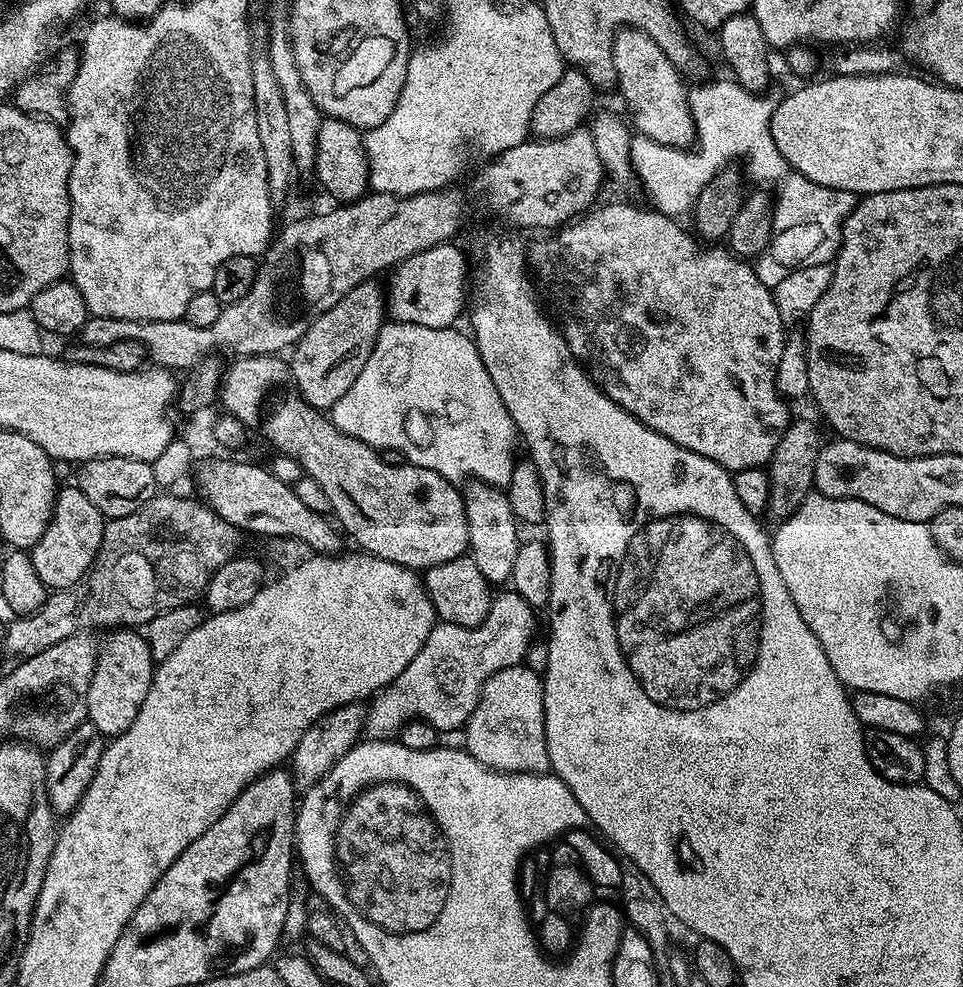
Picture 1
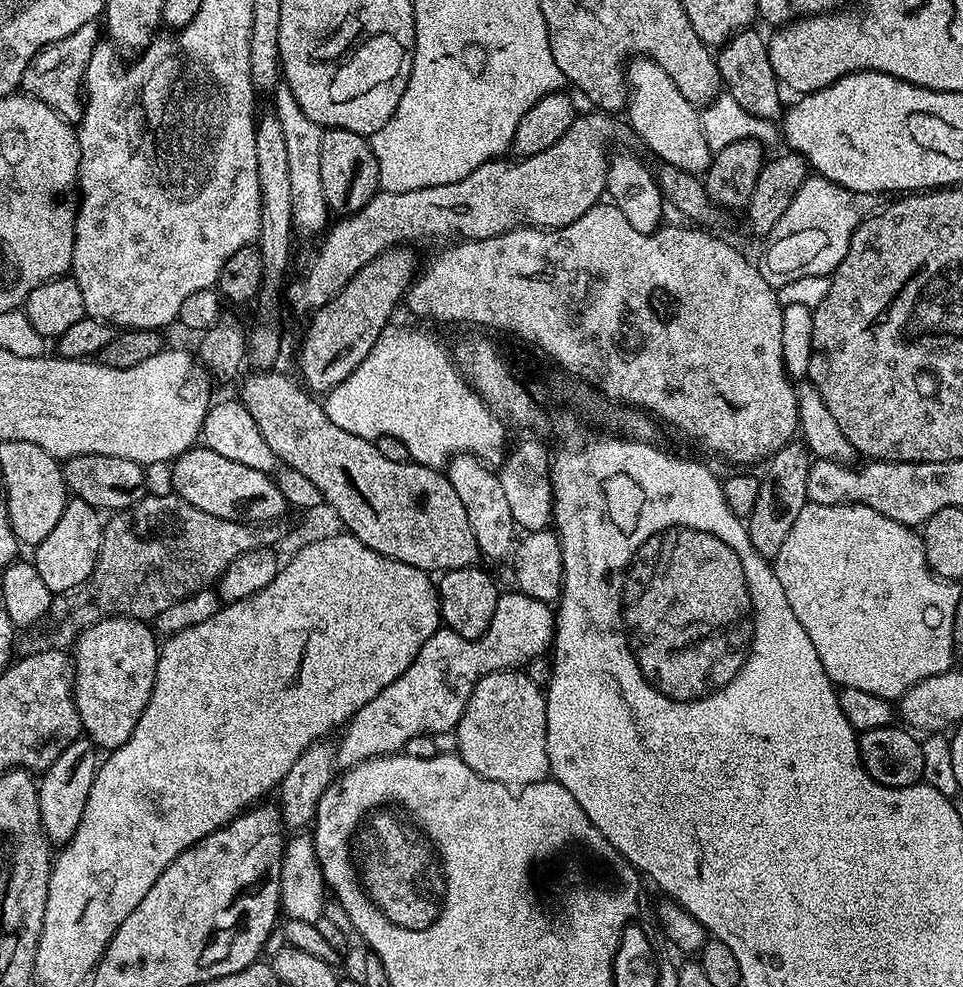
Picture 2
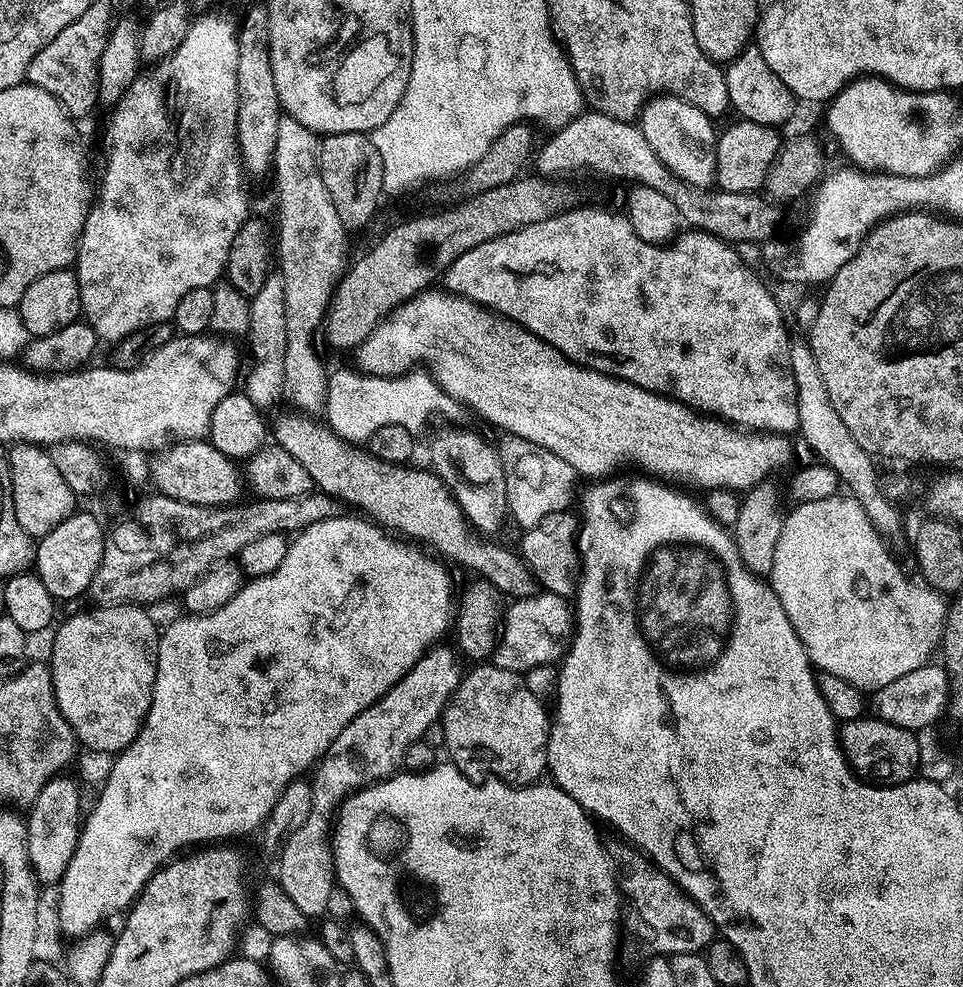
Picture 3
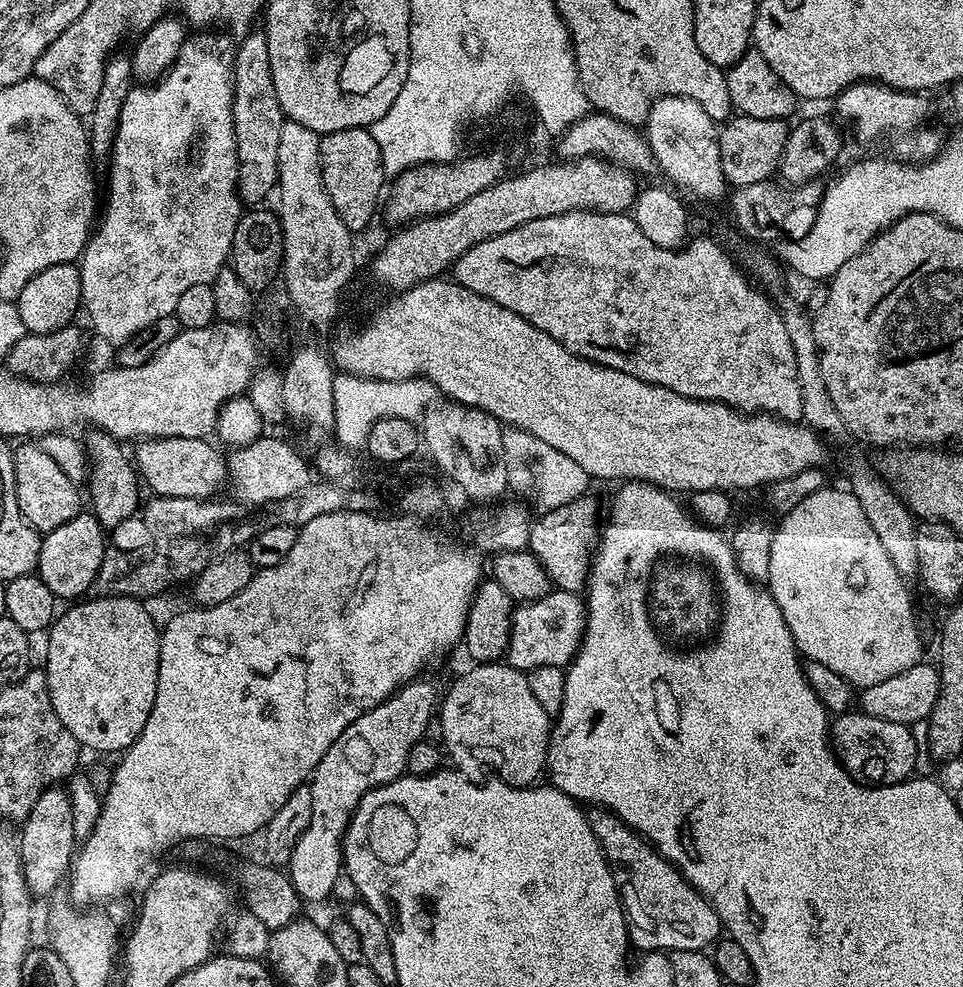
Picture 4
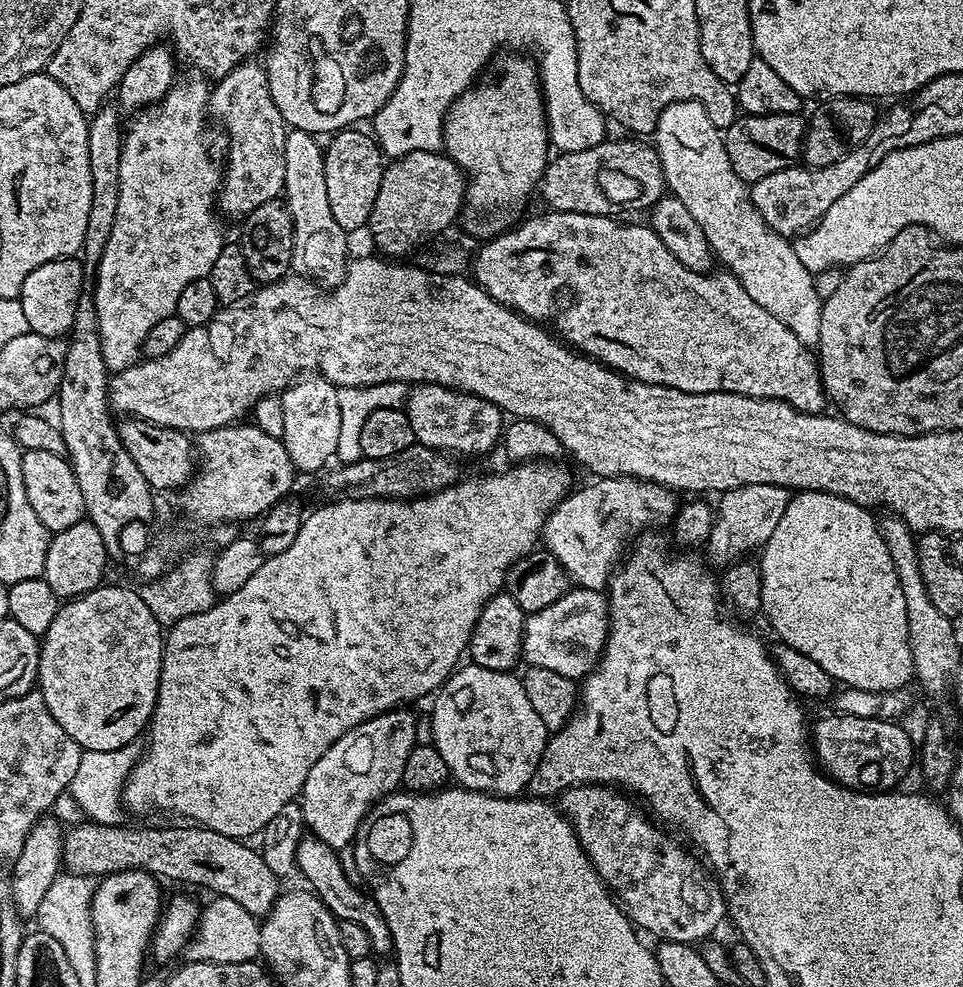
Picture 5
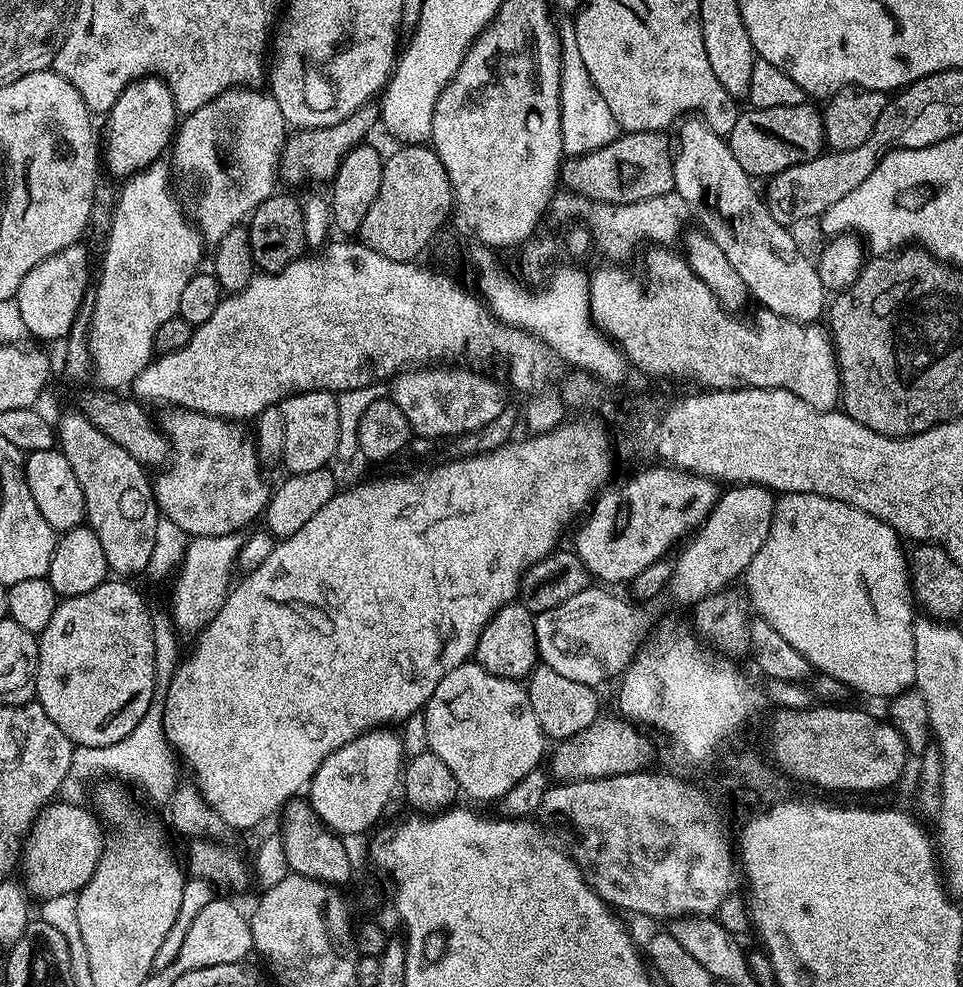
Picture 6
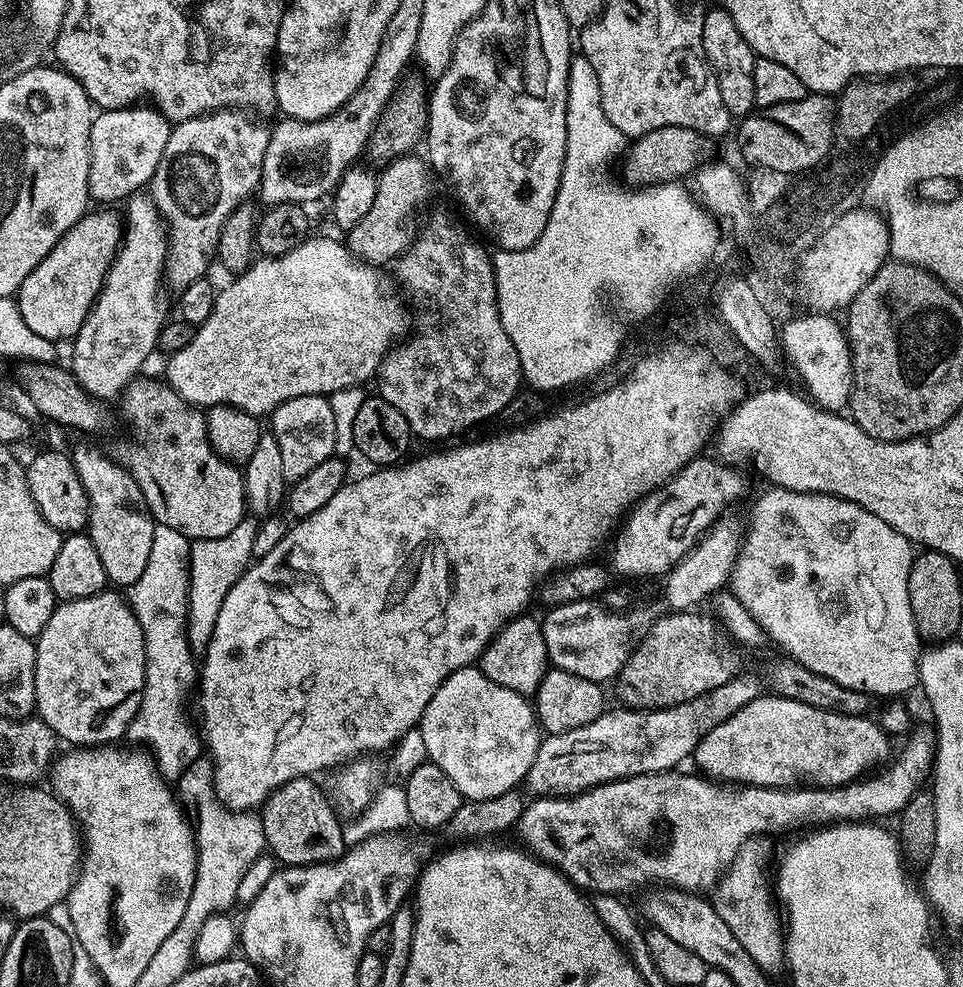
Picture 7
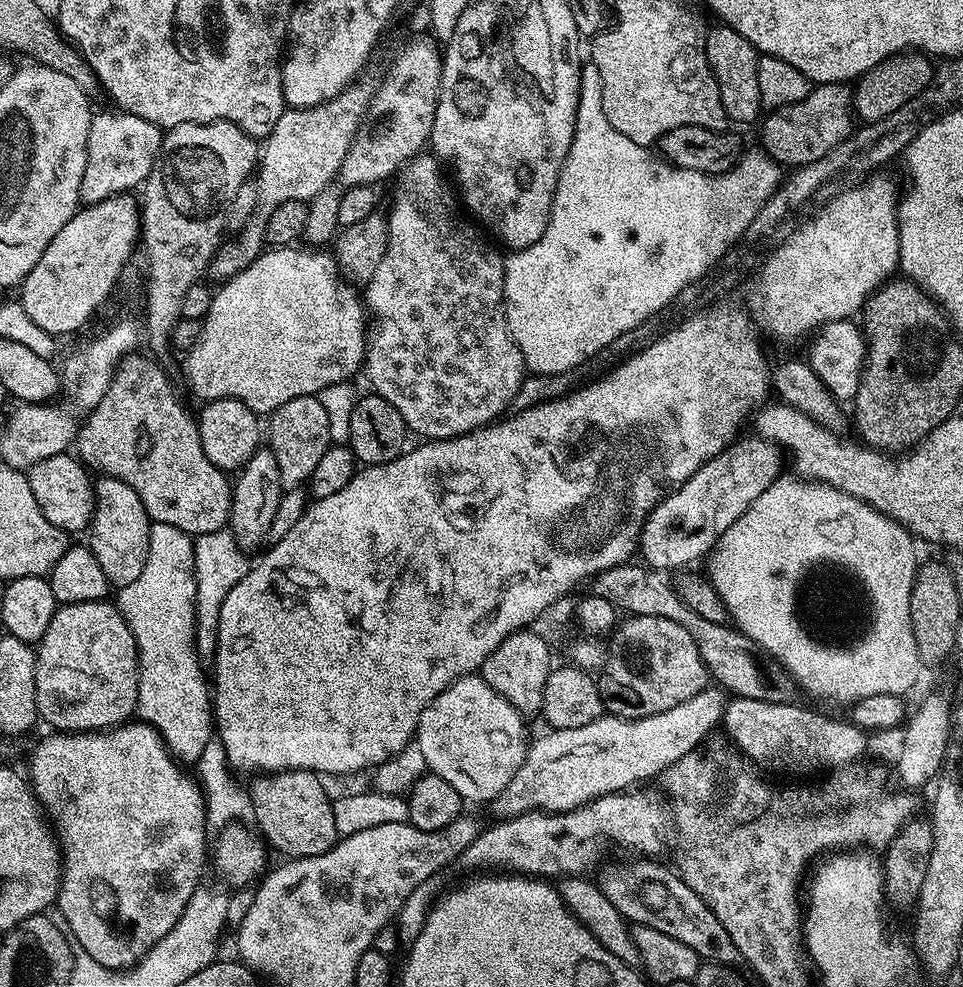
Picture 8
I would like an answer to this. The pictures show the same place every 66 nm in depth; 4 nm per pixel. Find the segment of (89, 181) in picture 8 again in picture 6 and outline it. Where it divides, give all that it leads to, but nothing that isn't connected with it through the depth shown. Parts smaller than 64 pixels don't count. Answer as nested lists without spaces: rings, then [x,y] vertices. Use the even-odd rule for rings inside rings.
[[[139,76],[122,94],[118,102],[106,114],[108,129],[102,140],[102,164],[108,167],[112,176],[127,178],[135,172],[141,172],[150,164],[161,159],[162,152],[167,153],[178,127],[176,103],[168,89],[168,83],[159,76]]]

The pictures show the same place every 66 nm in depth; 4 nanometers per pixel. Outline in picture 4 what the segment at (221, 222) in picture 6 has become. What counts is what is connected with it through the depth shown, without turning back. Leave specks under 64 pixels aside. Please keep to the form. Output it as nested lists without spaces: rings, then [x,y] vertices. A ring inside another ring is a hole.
[[[252,30],[243,37],[244,40],[236,48],[234,56],[234,75],[232,77],[232,117],[236,127],[236,149],[240,159],[240,182],[238,191],[245,205],[256,206],[268,195],[273,195],[278,184],[278,134],[286,119],[280,109],[278,94],[274,94],[274,78],[270,74],[270,54],[266,34],[262,30]]]

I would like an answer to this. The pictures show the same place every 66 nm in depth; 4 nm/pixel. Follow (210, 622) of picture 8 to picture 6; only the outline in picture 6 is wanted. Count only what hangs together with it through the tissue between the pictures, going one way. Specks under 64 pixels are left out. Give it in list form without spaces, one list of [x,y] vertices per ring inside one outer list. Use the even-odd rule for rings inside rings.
[[[232,532],[222,536],[196,536],[189,541],[170,594],[170,615],[177,631],[197,635],[221,610],[232,588],[230,578],[244,539],[243,533]]]

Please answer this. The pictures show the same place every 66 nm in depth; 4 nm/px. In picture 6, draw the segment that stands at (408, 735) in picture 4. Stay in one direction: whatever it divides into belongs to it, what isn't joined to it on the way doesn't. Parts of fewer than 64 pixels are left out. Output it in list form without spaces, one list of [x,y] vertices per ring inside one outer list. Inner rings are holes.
[[[388,726],[374,728],[334,750],[334,754],[330,754],[330,758],[318,766],[312,783],[306,789],[306,799],[314,814],[337,836],[367,833],[367,828],[383,812],[392,791],[395,788],[397,791],[405,763],[401,733]]]

